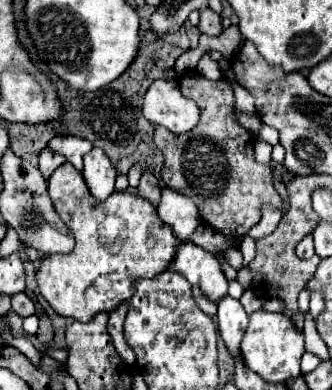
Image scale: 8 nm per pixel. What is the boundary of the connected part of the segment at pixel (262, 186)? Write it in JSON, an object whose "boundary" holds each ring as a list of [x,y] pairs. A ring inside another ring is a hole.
{"boundary":[[[192,70],[192,72],[184,72],[178,78],[178,86],[186,98],[192,98],[200,106],[200,122],[196,128],[192,128],[186,134],[180,134],[180,136],[170,134],[170,138],[164,138],[164,136],[158,138],[156,146],[164,154],[162,182],[168,188],[188,196],[198,206],[202,224],[212,226],[214,230],[218,230],[220,234],[224,234],[228,238],[242,238],[248,234],[248,230],[254,224],[260,222],[262,206],[268,204],[276,210],[282,210],[282,198],[276,192],[274,182],[272,182],[272,174],[270,174],[272,168],[270,168],[270,164],[266,164],[266,166],[256,164],[256,160],[254,160],[254,134],[250,130],[246,130],[236,120],[234,96],[232,96],[232,90],[226,80],[208,80],[200,72]]]}

